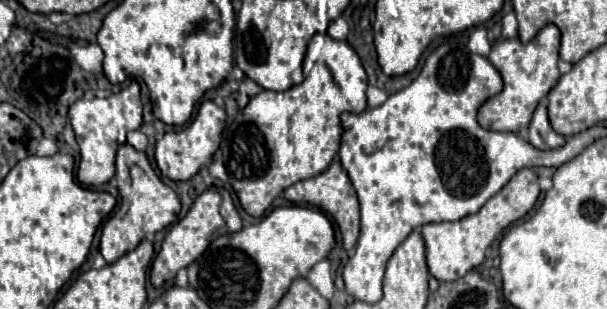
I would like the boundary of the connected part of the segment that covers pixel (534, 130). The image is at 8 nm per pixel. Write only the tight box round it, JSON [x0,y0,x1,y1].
[528,98,566,150]

